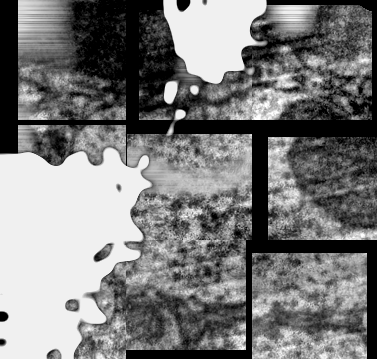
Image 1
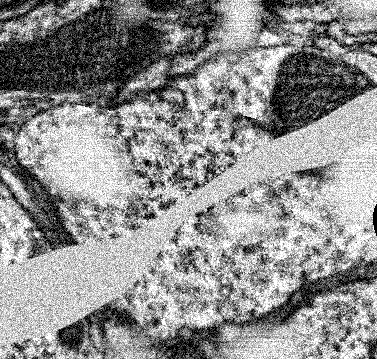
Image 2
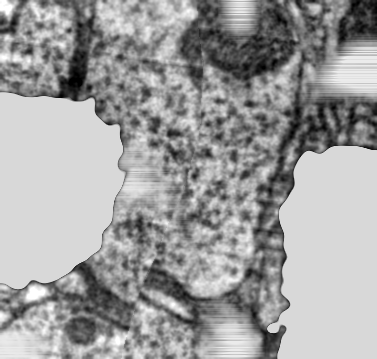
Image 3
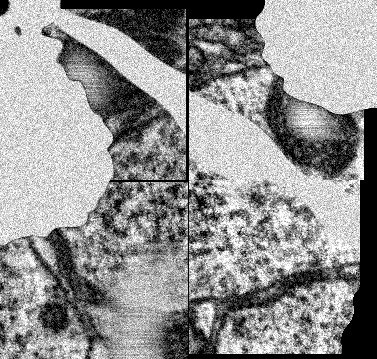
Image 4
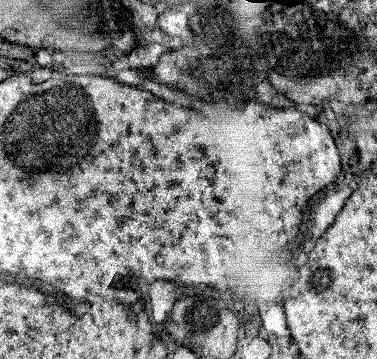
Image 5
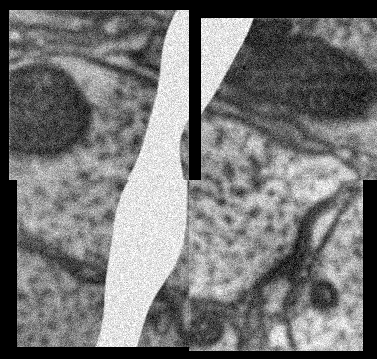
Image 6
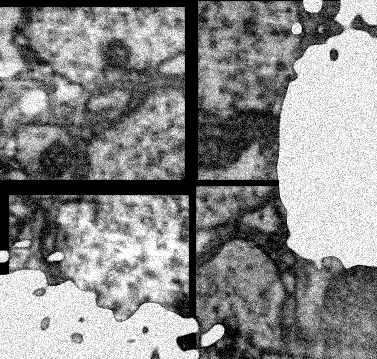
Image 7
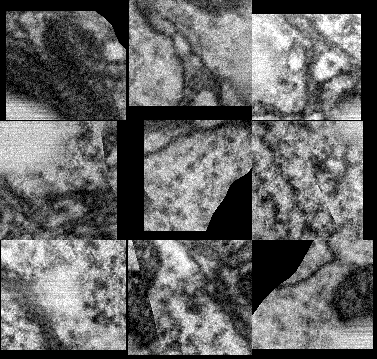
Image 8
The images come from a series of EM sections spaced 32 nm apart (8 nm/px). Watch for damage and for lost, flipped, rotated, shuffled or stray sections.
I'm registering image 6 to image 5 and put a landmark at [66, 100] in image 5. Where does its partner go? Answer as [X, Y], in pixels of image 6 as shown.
[43, 80]

